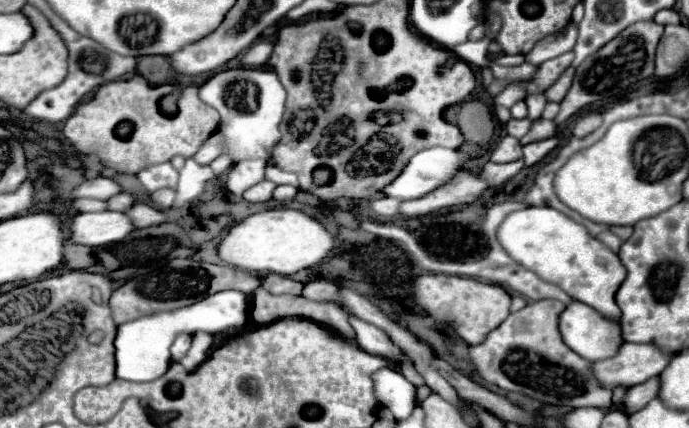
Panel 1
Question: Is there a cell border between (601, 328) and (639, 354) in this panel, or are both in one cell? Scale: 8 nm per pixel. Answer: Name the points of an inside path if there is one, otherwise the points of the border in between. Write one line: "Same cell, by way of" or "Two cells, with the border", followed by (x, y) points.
Two cells, with the border (593, 362), (601, 362), (605, 359), (616, 357), (617, 353), (621, 350), (621, 347), (626, 342)

